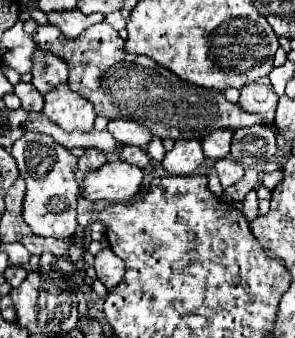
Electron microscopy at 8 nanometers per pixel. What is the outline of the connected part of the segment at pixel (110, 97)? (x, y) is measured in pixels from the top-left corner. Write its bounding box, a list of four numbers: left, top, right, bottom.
[33,23,275,139]

